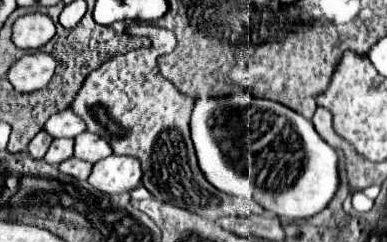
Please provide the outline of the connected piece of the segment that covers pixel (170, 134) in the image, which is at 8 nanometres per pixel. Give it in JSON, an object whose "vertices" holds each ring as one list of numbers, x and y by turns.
{"vertices":[[133,24,128,34,148,36,150,48,130,50,114,56,100,68,92,70,70,108,86,122,88,132,104,138,114,154,134,156,142,164,142,186,160,202,176,204,194,214,216,220,220,216,238,214,234,198,218,192,208,184,198,168,194,144,190,138,190,116,194,100,180,94,156,66,160,54,168,54,176,46,176,36,166,28]]}

